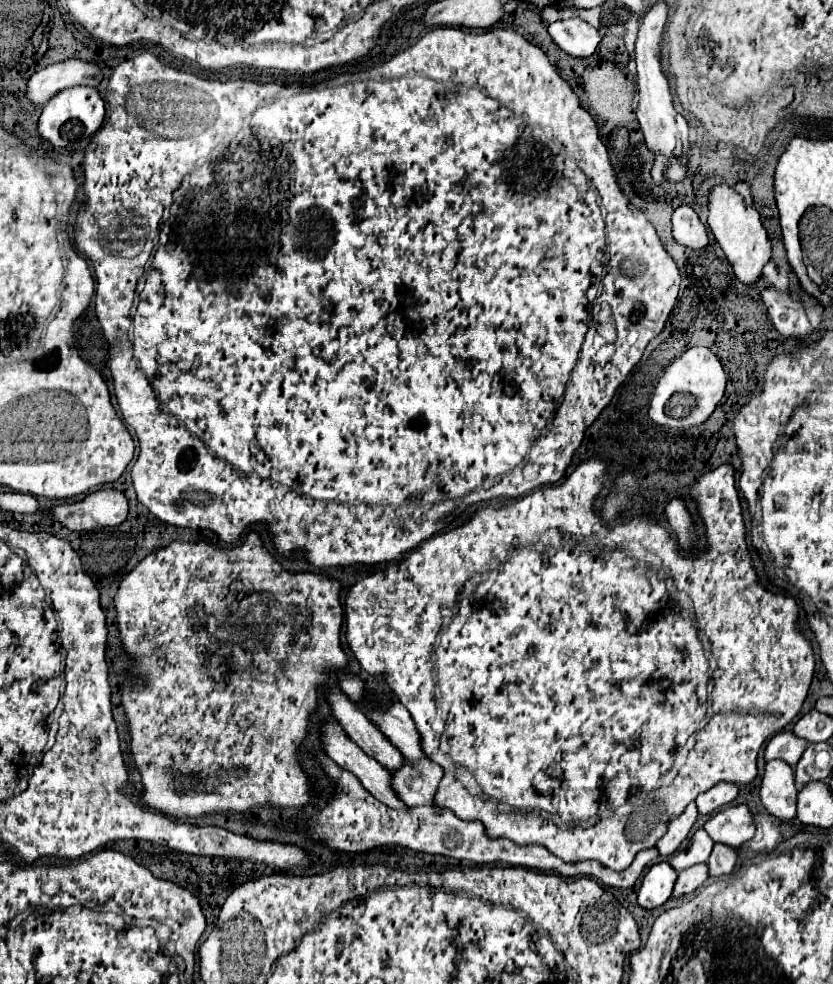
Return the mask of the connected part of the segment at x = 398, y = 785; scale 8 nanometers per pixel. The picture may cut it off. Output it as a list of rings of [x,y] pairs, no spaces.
[[[418,759],[418,761],[408,761],[396,769],[390,771],[392,775],[392,789],[394,793],[408,805],[432,805],[432,795],[436,793],[436,787],[442,777],[442,767],[428,761],[428,759]]]

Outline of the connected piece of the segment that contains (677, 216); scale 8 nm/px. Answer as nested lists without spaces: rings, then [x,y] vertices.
[[[682,205],[672,215],[674,225],[674,239],[690,249],[704,249],[708,245],[706,227],[698,219],[696,211],[688,205]]]

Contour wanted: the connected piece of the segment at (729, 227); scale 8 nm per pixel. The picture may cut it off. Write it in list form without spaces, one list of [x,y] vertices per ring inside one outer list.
[[[728,183],[712,187],[708,195],[708,227],[712,229],[722,251],[726,253],[726,259],[730,261],[736,277],[742,283],[758,281],[762,275],[762,267],[768,263],[772,255],[772,247],[758,211],[752,205],[748,205],[744,197],[738,195],[734,187],[730,187]]]

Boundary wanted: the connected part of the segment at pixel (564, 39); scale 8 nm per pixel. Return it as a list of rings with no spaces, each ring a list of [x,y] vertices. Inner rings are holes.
[[[580,17],[556,21],[548,27],[548,31],[554,43],[572,57],[590,57],[602,41],[598,29]]]

